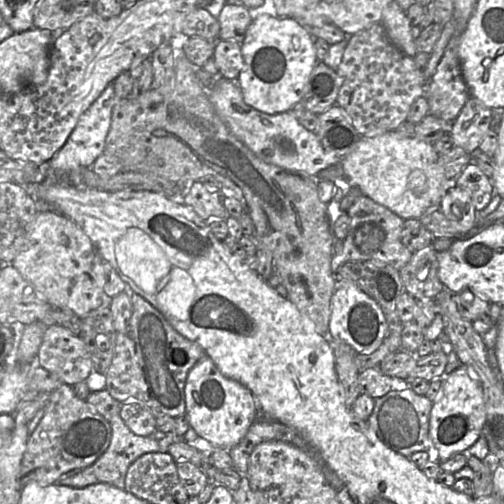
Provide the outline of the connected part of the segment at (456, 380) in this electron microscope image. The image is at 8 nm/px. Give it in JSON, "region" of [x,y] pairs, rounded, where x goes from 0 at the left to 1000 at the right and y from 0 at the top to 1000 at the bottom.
{"region":[[[915,724],[877,750],[873,782],[851,827],[851,865],[869,917],[927,895],[954,865],[964,835],[958,774],[937,732]]]}

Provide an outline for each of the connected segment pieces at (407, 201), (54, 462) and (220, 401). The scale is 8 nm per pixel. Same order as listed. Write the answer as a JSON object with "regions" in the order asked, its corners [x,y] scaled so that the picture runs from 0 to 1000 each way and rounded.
{"regions":[[[[786,260],[748,270],[716,270],[702,296],[679,313],[677,325],[683,349],[698,375],[708,375],[720,389],[770,413],[800,437],[831,437],[853,411],[871,411],[891,373],[907,371],[905,355],[889,355],[883,349],[871,306],[857,292],[857,284],[802,270]]],[[[125,760],[101,778],[87,825],[58,865],[36,942],[40,966],[46,970],[58,956],[103,962],[137,937],[177,927],[208,897],[218,873],[216,837],[171,794],[155,790],[145,766]]],[[[411,704],[373,740],[367,796],[377,847],[421,889],[458,891],[482,871],[510,831],[512,806],[502,780],[476,758],[442,744]]]]}

